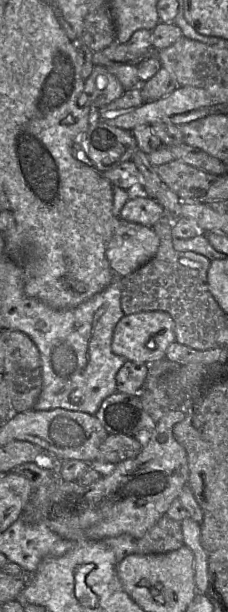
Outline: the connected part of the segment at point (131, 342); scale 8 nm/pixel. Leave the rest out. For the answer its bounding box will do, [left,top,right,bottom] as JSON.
[111,311,176,365]

